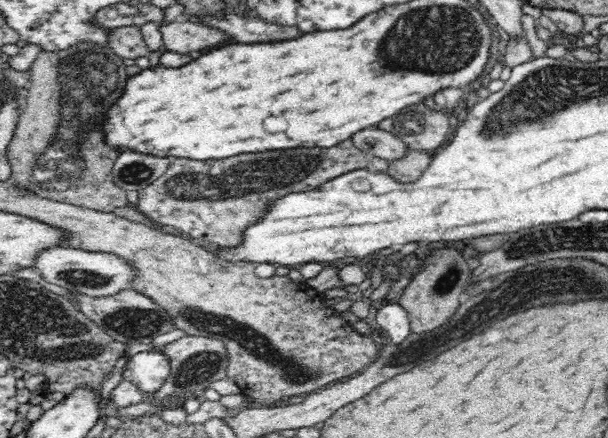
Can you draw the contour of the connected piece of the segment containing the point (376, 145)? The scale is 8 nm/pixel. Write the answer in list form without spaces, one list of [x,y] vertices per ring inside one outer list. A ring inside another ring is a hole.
[[[377,125],[354,133],[350,139],[354,146],[367,153],[368,157],[376,155],[389,161],[398,159],[406,153],[407,145],[399,138],[399,135],[383,130]]]

